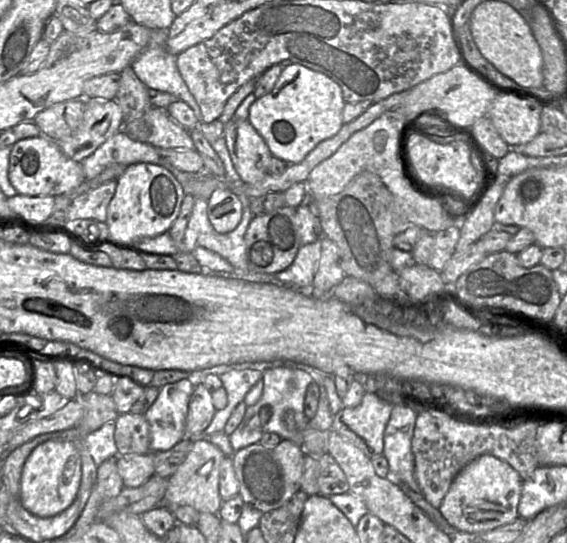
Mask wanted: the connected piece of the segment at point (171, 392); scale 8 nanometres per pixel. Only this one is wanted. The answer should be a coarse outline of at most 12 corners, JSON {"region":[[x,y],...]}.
{"region":[[182,379],[158,388],[145,413],[150,452],[184,439],[197,382]]}

